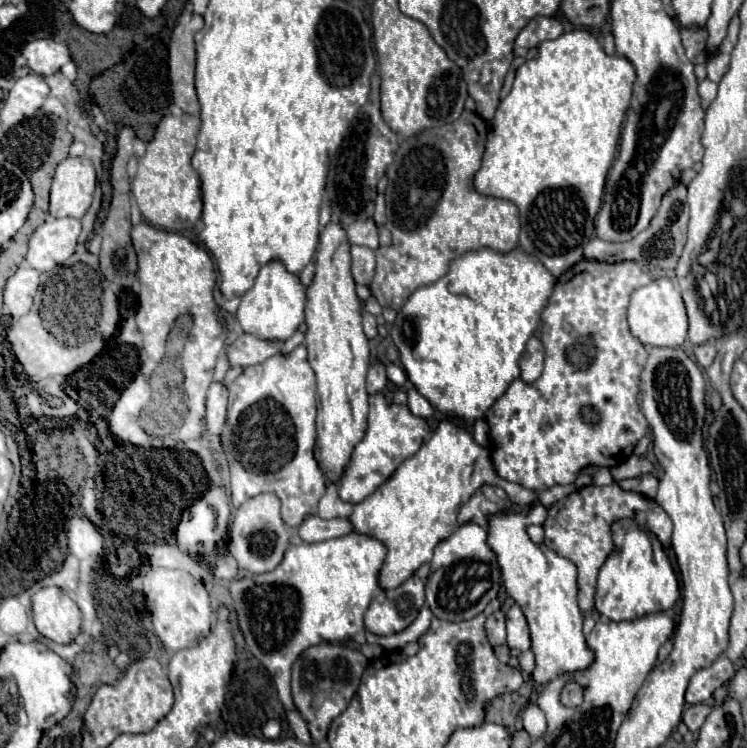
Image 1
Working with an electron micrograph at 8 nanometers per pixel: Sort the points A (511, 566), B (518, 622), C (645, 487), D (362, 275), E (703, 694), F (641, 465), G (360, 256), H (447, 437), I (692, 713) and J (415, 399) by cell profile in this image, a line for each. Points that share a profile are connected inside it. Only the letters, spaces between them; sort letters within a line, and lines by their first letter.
A
B
C
D G
E
F
H
I
J

